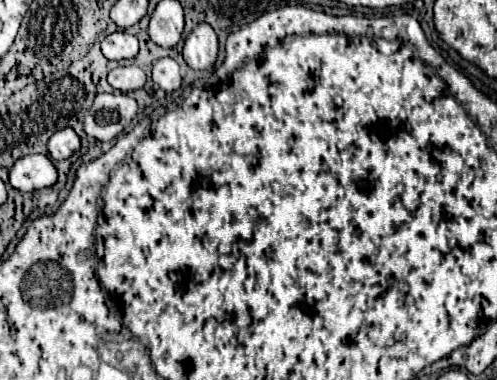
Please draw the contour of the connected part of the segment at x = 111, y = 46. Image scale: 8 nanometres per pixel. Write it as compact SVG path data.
M116 30L102 40L102 54L108 60L132 60L138 54L138 40L124 30Z

